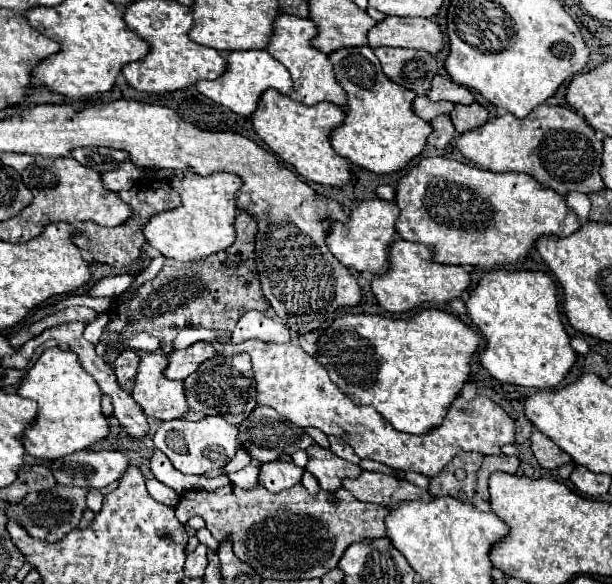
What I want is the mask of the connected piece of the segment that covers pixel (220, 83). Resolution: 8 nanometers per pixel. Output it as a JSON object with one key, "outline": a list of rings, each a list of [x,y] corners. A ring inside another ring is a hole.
{"outline":[[[232,51],[226,53],[226,61],[228,69],[222,77],[218,77],[218,81],[198,81],[196,89],[214,103],[228,107],[230,111],[242,117],[250,117],[256,111],[256,105],[264,91],[276,89],[284,95],[290,95],[292,91],[292,79],[288,69],[280,61],[276,61],[268,51]]]}

